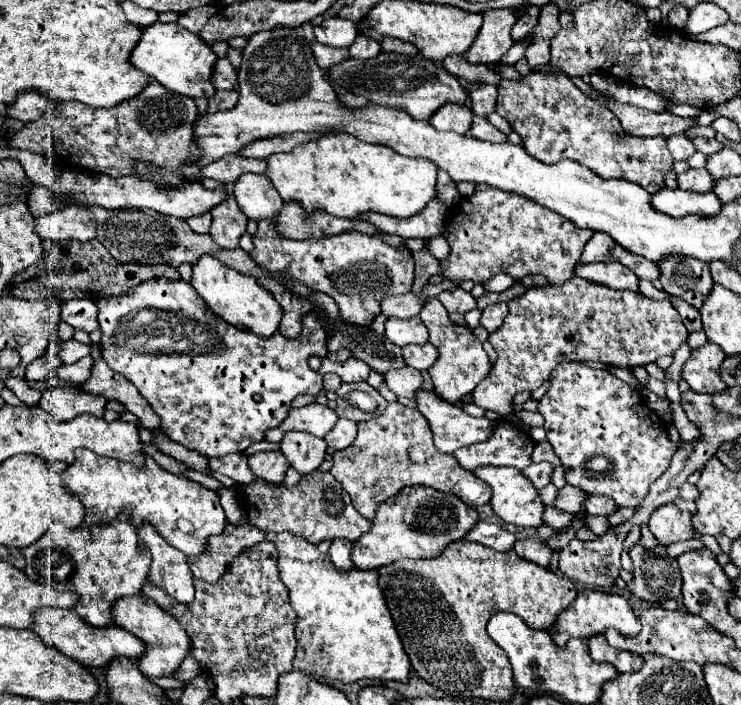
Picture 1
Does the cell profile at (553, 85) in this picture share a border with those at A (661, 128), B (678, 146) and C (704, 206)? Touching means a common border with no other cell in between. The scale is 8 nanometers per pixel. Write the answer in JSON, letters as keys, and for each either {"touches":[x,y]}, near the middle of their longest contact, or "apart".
{"A":{"touches":[625,129]},"B":{"touches":[668,149]},"C":{"touches":[659,191]}}

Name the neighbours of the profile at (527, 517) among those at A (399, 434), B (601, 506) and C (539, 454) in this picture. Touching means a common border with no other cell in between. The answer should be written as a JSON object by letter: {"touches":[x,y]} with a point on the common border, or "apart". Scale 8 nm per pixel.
{"A":{"touches":[486,483]},"B":"apart","C":"apart"}

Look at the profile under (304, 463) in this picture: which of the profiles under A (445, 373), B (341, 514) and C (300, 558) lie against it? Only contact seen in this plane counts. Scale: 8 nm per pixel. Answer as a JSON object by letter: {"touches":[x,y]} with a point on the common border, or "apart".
{"A":"apart","B":{"touches":[310,472]},"C":"apart"}

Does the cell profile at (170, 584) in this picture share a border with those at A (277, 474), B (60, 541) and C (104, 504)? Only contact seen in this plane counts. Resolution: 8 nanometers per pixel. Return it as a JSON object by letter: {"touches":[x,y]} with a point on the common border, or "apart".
{"A":"apart","B":{"touches":[147,550]},"C":{"touches":[163,538]}}

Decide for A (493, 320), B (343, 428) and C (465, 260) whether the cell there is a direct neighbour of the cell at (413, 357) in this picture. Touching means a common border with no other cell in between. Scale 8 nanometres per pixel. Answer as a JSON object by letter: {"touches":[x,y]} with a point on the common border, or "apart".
{"A":"apart","B":"apart","C":"apart"}

